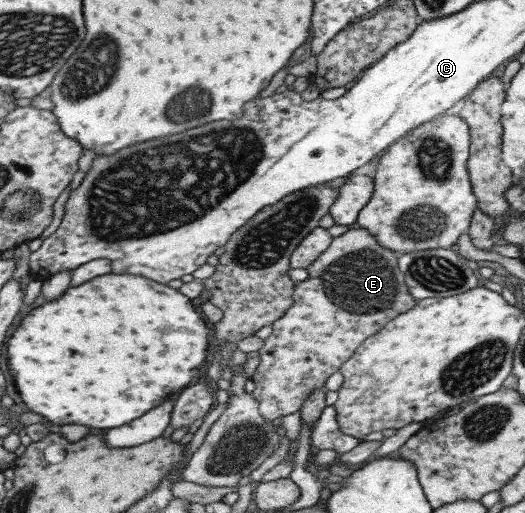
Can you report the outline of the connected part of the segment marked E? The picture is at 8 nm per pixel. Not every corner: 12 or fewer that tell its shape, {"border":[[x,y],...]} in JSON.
{"border":[[364,228],[295,283],[250,377],[266,421],[300,411],[418,300]]}

